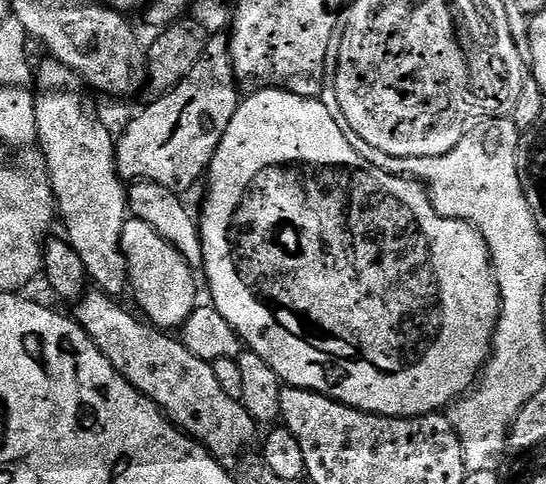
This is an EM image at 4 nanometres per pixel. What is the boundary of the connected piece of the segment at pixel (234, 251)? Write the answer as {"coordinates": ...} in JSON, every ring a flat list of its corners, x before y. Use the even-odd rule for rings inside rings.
{"coordinates":[[262,88,251,98,243,97,238,103,236,116,232,116,232,124,228,124,228,132,224,132,224,140,216,148,214,158,210,162,208,171,208,182,210,178,210,187,206,190,206,203,202,206,202,218,200,214,200,229,202,232,202,247,204,248,204,260,202,261,202,270,206,274,206,282,210,285,209,301,228,320,228,324,237,332,239,338,253,353,259,354,266,363,276,373,283,383,287,386,298,386,302,390,314,390,317,394,327,394,329,398,335,398,337,402,342,402,345,406,355,406,358,410,366,410,369,414,384,414,391,418,416,418,423,414,433,414,449,407,455,400,463,397,475,385,480,371,485,367,486,359,490,357,492,343,494,340,494,331,497,327,500,317,500,297,498,294,498,282,494,278,494,268,490,261,490,249,486,246,484,236,470,222,461,222,455,218,445,218,436,212,436,208,430,202,430,195,425,186,417,180,392,176,376,164,368,164,352,144,348,144,344,132,332,120,332,112,321,100,317,98,305,98,290,94,286,90,276,90,273,88]]}

